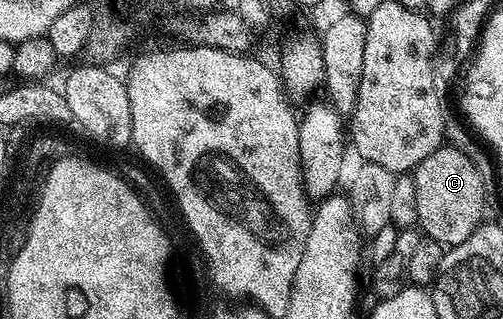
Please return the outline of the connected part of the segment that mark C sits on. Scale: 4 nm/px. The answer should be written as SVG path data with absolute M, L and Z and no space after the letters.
M444 144L438 146L432 154L425 156L421 164L413 171L417 188L417 223L418 229L428 238L439 242L444 248L450 248L469 240L480 222L484 221L483 205L487 202L487 186L483 183L483 174L475 167L475 162L463 150Z

